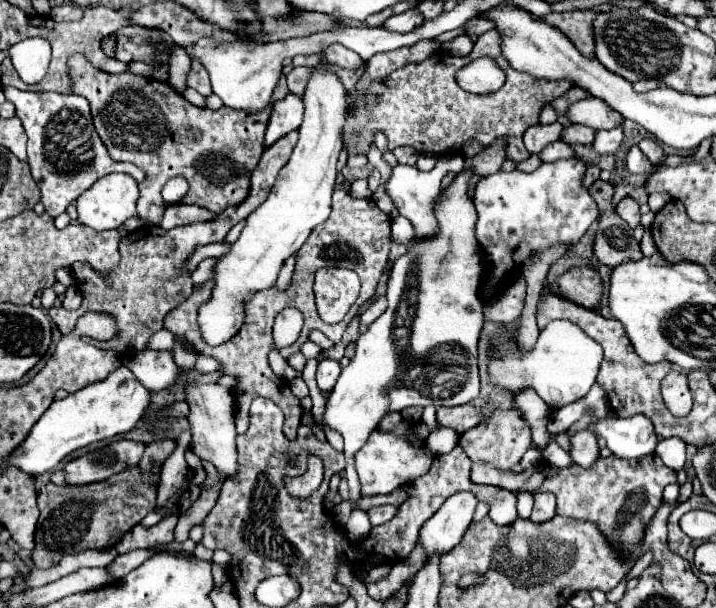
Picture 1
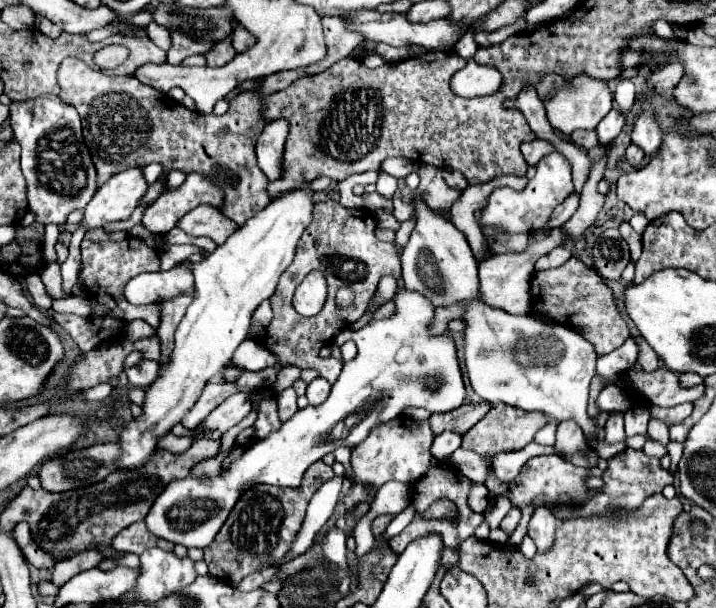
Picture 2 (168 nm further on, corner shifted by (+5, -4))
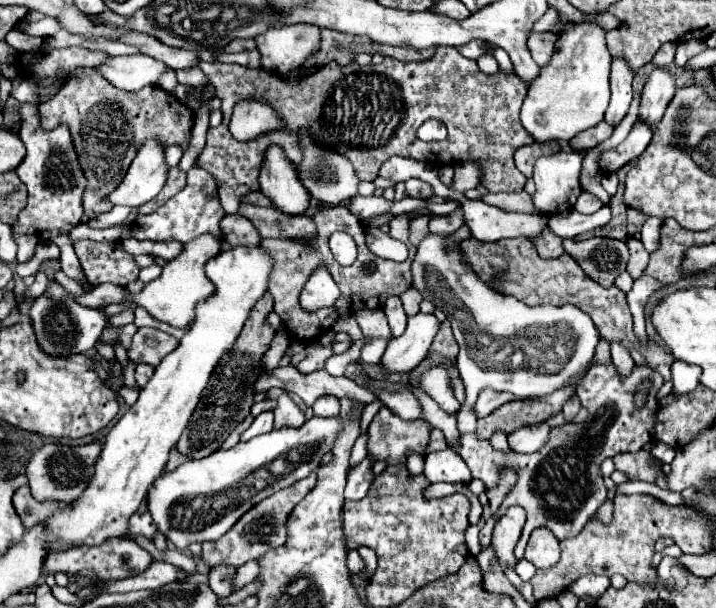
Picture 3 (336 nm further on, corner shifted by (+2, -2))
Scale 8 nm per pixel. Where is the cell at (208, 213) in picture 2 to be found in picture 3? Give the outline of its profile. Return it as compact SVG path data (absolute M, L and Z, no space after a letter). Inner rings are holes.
M224 215L220 221L220 229L224 233L224 241L228 245L258 245L260 243L260 235L254 229L254 225L242 217L242 215Z

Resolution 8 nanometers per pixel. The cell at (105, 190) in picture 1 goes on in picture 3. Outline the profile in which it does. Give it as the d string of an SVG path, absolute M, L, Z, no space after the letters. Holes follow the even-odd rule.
M150 139L140 147L126 177L108 195L108 201L112 205L140 207L160 193L162 185L166 183L166 173L168 167L164 163L164 149L158 145L158 141Z

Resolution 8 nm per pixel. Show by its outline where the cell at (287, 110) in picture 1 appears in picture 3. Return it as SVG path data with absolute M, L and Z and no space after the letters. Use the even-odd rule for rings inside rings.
M270 145L260 169L260 191L274 201L284 213L304 213L310 193L300 183L296 165L288 161L280 145Z

